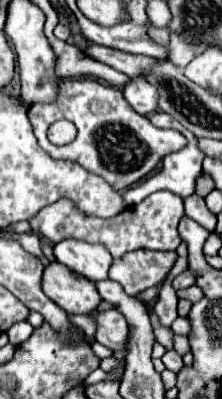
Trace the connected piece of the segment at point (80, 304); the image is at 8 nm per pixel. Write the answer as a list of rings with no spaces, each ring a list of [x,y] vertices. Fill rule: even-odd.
[[[50,263],[42,279],[44,293],[70,315],[88,315],[100,305],[100,295],[92,281],[68,271],[60,263]]]

